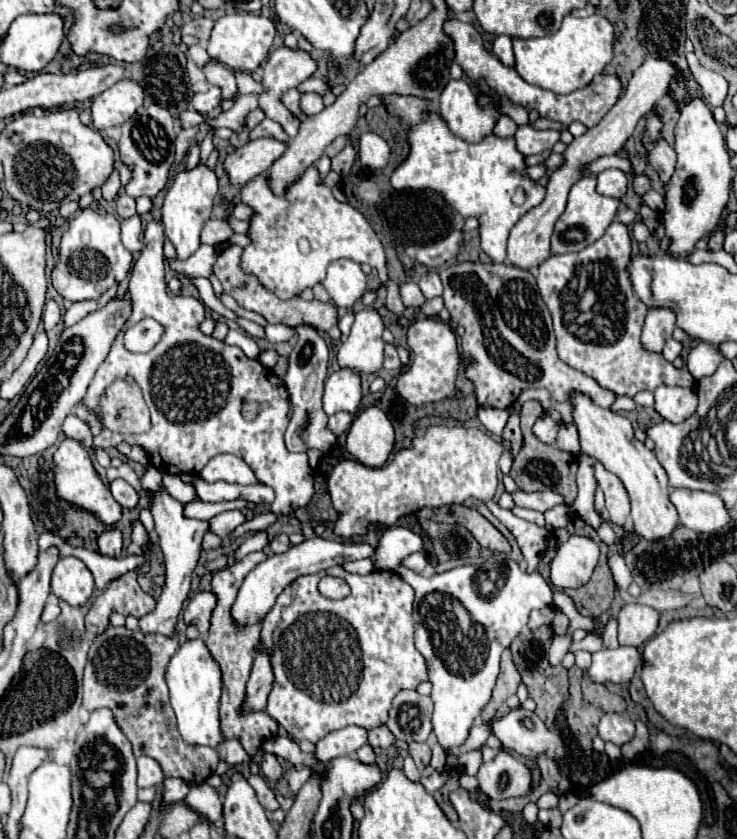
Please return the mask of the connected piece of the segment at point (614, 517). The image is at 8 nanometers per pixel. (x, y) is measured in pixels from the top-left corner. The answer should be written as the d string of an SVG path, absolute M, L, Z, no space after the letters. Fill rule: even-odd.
M597 463L595 467L595 477L605 493L605 507L609 513L609 521L619 527L625 527L625 521L629 517L629 497L623 483L613 473L609 473L601 463Z

